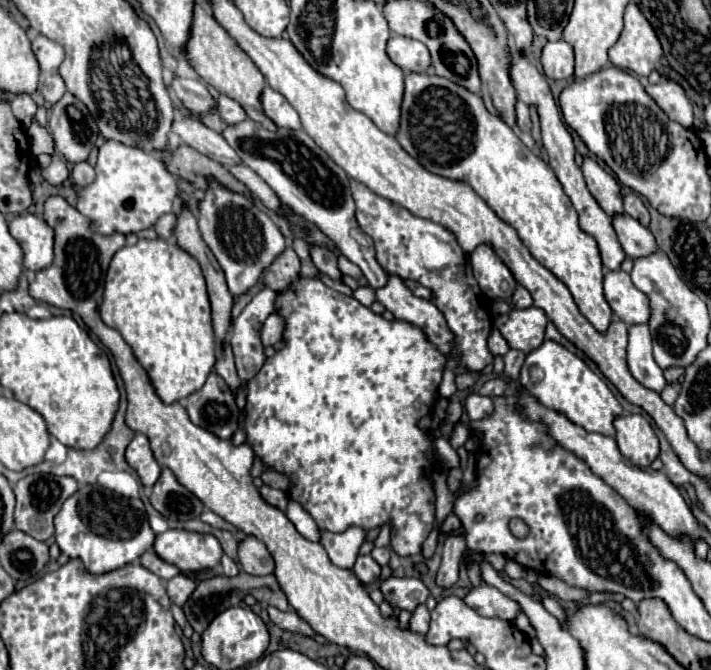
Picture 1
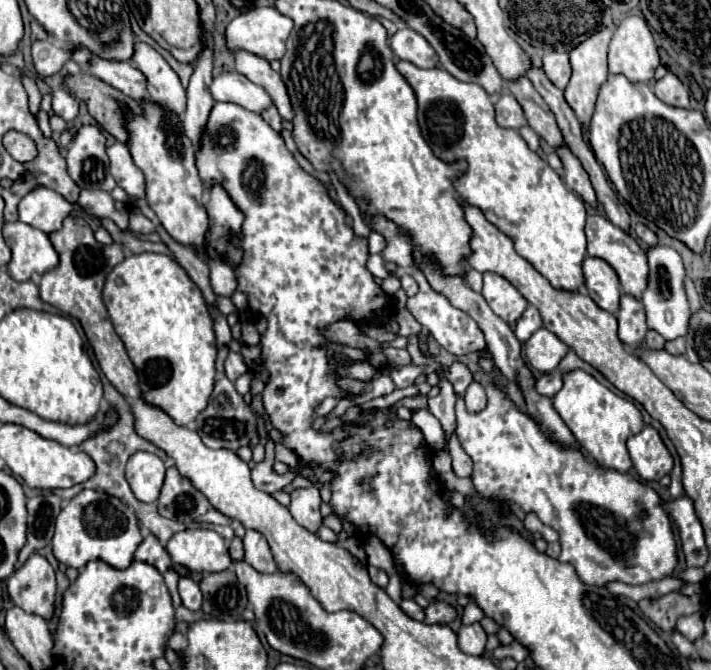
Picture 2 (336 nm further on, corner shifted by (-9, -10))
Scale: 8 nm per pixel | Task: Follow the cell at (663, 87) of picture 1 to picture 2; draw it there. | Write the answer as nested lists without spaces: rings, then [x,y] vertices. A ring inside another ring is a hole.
[[[667,72],[661,80],[657,80],[653,92],[659,100],[663,100],[669,106],[689,108],[689,92],[673,72]]]

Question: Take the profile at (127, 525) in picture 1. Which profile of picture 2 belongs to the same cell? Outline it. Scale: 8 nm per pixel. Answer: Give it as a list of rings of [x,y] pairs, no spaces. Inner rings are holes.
[[[83,490],[67,502],[57,516],[51,544],[55,558],[77,570],[81,570],[89,560],[105,560],[115,568],[127,568],[133,562],[133,552],[141,540],[139,520],[127,504],[103,492]]]

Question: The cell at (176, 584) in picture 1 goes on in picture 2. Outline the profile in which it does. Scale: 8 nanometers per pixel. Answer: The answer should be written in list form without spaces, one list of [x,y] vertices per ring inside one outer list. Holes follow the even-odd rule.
[[[183,576],[183,578],[179,580],[179,596],[181,596],[181,602],[183,602],[185,608],[189,608],[189,610],[199,610],[199,608],[201,608],[203,596],[201,596],[199,584],[193,582],[191,578]]]

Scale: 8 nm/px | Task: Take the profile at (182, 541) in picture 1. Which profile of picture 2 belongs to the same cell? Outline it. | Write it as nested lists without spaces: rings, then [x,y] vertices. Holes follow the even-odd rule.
[[[209,528],[177,532],[169,540],[167,552],[175,564],[197,572],[221,572],[231,566],[225,540]]]

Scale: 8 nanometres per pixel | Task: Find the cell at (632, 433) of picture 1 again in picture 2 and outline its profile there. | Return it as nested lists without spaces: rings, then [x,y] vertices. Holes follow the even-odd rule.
[[[645,426],[643,432],[631,436],[627,440],[627,450],[631,454],[633,468],[645,482],[661,480],[673,468],[673,456],[653,426]]]

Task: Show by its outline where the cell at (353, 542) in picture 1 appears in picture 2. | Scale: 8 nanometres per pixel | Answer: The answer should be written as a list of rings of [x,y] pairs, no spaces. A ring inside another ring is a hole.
[[[309,486],[309,488],[293,490],[289,496],[291,496],[291,504],[289,504],[291,516],[309,532],[317,532],[317,528],[321,526],[321,512],[319,512],[321,496],[319,496],[319,490]]]

